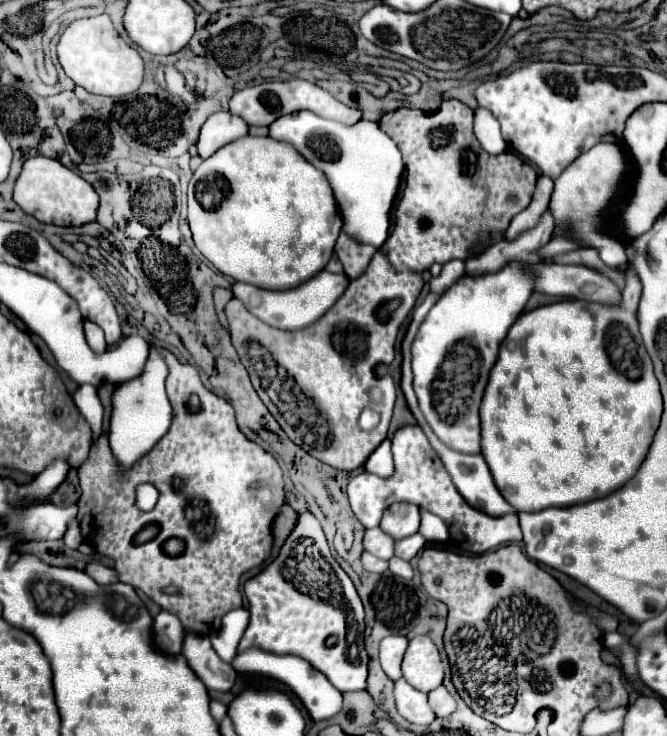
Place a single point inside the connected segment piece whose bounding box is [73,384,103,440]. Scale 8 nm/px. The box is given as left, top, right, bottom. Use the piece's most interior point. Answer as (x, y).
(86, 398)

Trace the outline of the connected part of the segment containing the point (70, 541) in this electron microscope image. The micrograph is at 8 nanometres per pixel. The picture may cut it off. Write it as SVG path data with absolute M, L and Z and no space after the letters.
M73 520L69 528L71 528L71 530L67 530L67 534L65 534L63 542L65 542L69 548L77 548L77 546L83 542L81 532L79 532L79 524L77 524L77 520Z

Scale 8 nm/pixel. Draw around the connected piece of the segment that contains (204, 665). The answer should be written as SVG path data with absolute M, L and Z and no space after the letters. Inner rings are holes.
M187 632L183 642L183 656L187 658L191 670L201 678L209 690L229 692L235 686L237 672L231 664L225 664L213 650L207 636L197 636Z

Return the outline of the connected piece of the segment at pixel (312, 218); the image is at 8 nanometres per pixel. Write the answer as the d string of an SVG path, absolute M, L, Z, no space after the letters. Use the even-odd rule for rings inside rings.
M243 136L223 148L195 170L189 182L189 228L197 250L225 276L267 290L287 290L321 272L341 232L341 216L331 188L313 164L291 144L269 136Z

